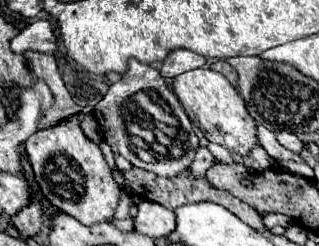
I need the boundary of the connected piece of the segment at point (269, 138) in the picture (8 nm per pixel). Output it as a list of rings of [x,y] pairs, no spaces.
[[[257,126],[257,144],[275,160],[297,160],[303,162],[303,158],[299,154],[293,154],[289,150],[285,150],[277,140],[275,134],[271,130],[267,130],[265,126]]]

